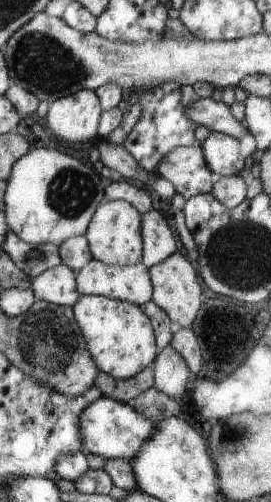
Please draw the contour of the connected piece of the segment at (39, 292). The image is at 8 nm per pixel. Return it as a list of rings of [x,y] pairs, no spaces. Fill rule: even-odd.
[[[61,263],[31,279],[30,288],[37,300],[70,308],[81,297],[76,286],[76,276],[74,270]]]

